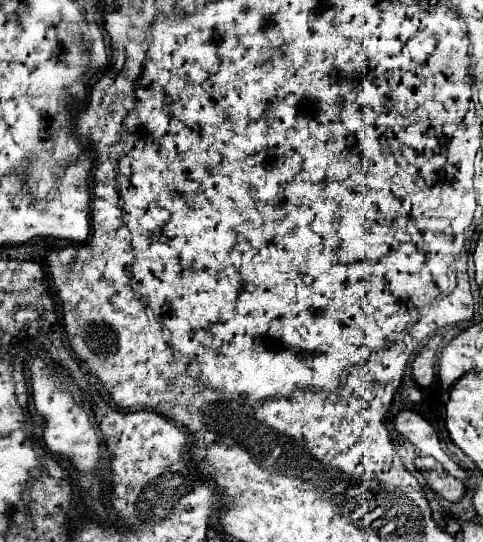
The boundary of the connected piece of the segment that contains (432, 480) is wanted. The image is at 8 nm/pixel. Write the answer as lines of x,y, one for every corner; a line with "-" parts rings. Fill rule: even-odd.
425,471
423,477
425,477
427,485
429,485
437,495
441,495
443,499
447,499
447,501
459,501
459,499
463,497
463,491
465,491
463,483
461,483
459,479
455,479
455,477
451,477
449,473
445,473
445,471
441,471
441,473
431,471
431,473
427,473
427,471

